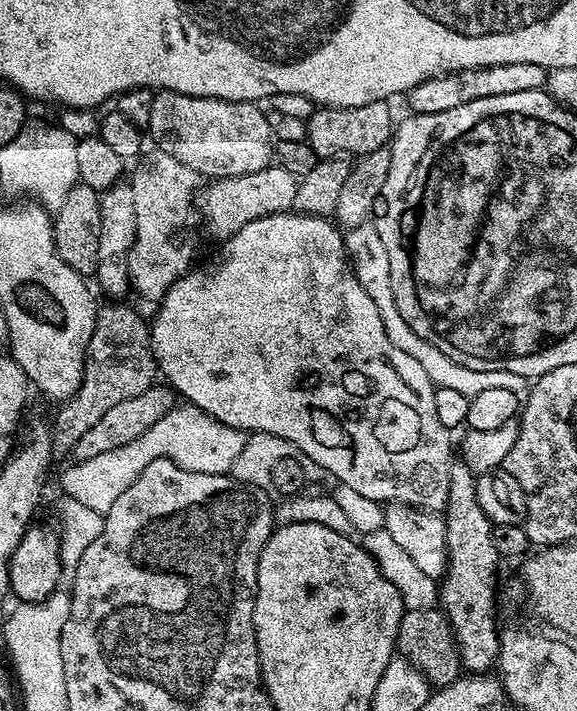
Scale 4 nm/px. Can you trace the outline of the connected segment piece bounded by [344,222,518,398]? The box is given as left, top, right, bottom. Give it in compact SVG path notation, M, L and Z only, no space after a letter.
M365 222L357 228L347 229L344 236L344 247L348 253L348 262L352 265L352 273L358 278L362 290L374 298L374 306L378 306L378 314L382 318L382 326L398 346L398 350L410 354L410 358L416 359L422 370L432 380L436 388L449 388L458 390L461 394L466 394L469 398L482 394L482 390L495 390L496 388L516 388L518 377L509 372L499 372L498 370L470 370L466 366L458 366L442 350L438 350L430 342L418 338L410 326L406 326L406 318L398 314L398 306L394 302L394 290L390 290L390 258L386 254L386 246L378 234L375 223Z

